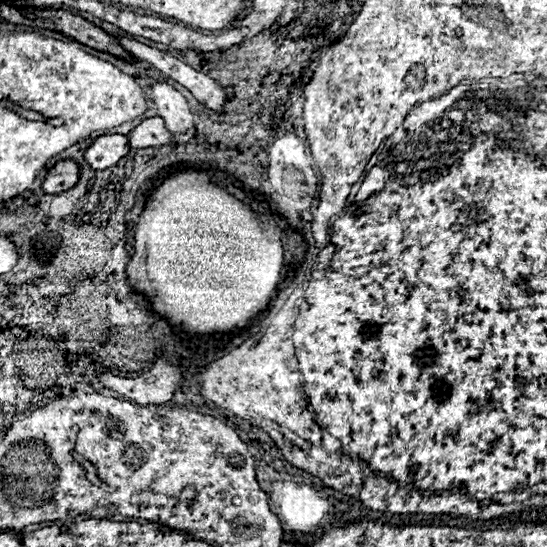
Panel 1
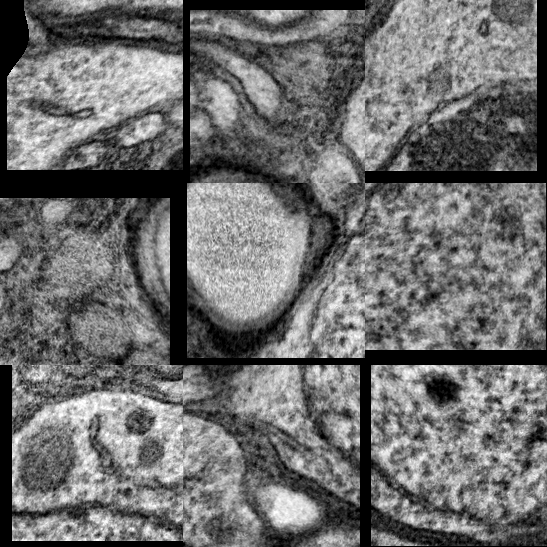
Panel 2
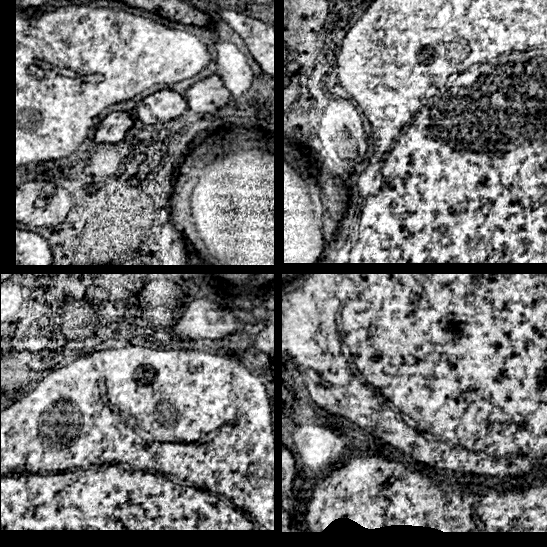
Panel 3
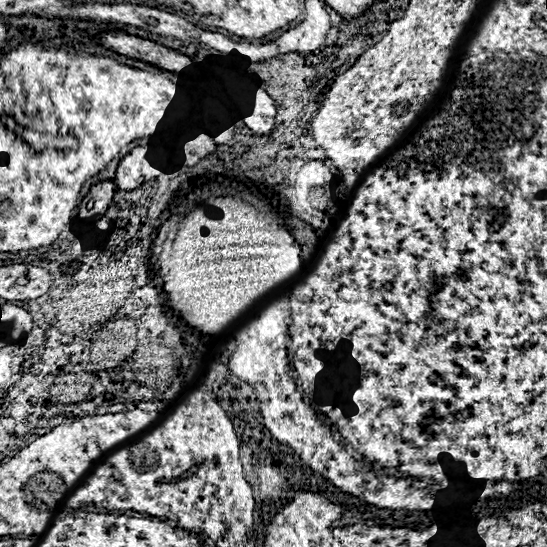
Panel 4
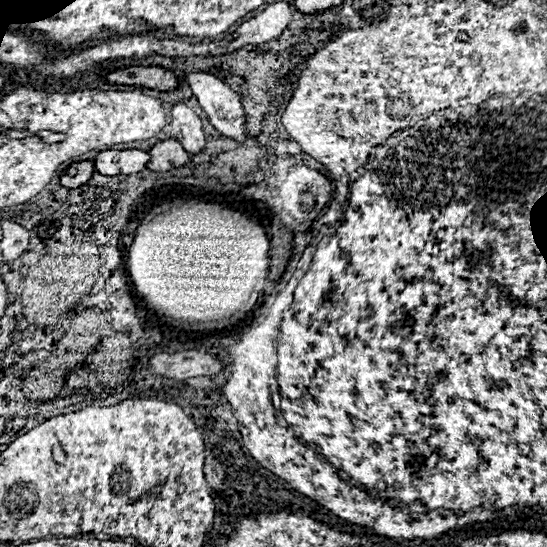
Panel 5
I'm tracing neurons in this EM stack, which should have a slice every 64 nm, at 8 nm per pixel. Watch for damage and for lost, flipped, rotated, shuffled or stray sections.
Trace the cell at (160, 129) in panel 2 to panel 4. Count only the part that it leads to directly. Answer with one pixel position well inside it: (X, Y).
(140, 166)

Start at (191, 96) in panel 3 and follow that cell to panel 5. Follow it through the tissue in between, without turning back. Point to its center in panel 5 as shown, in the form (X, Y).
(170, 154)

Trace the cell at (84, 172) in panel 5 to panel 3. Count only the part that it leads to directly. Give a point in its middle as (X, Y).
(113, 129)

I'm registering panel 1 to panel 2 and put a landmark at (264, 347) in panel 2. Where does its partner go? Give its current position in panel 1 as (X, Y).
(237, 349)

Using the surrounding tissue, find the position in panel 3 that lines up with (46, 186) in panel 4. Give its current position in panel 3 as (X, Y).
(70, 105)

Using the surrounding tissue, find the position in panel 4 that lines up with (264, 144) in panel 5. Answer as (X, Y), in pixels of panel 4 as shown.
(290, 146)

